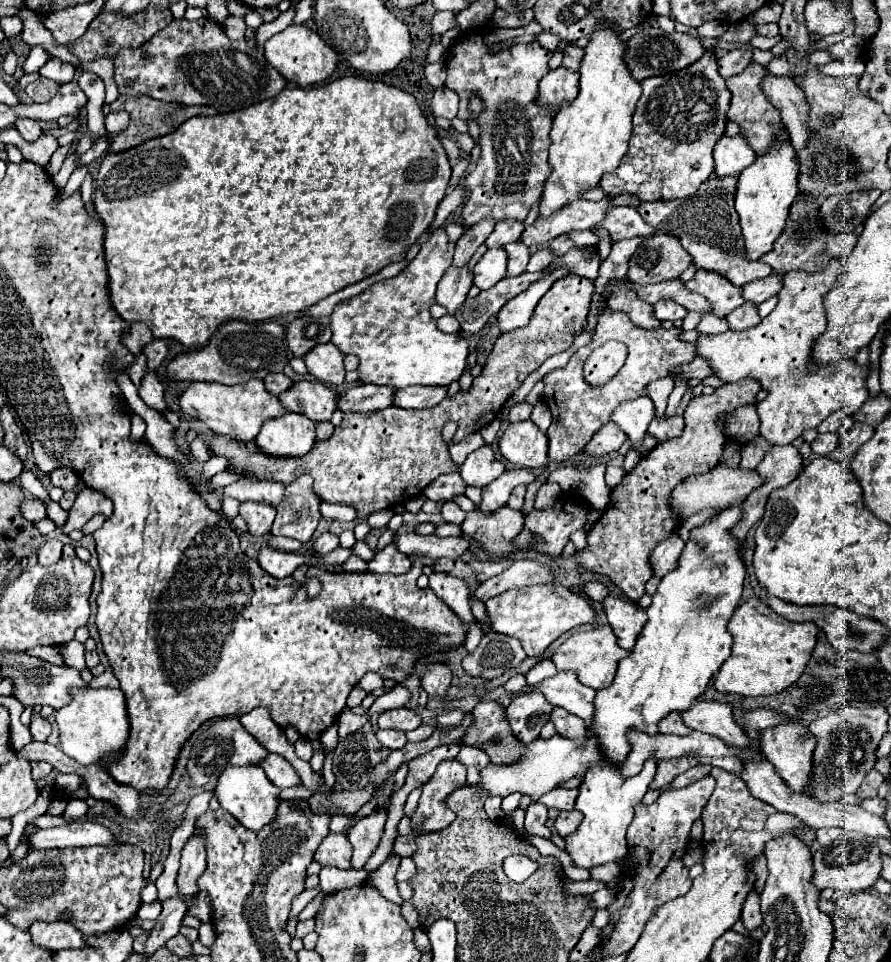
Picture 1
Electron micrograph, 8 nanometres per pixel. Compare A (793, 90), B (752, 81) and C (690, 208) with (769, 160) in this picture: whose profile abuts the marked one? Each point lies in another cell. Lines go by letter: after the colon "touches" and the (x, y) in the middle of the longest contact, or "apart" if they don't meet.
A: touches (791, 143)
B: touches (770, 144)
C: touches (739, 224)

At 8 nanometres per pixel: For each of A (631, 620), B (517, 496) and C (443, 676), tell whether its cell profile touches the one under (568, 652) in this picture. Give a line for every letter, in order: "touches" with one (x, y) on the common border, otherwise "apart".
A: touches (616, 638)
B: apart
C: apart

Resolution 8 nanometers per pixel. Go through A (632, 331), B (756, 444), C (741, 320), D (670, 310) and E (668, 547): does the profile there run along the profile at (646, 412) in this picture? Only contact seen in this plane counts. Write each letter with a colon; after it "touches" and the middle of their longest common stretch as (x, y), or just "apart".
A: touches (624, 402)
B: apart
C: apart
D: apart
E: apart

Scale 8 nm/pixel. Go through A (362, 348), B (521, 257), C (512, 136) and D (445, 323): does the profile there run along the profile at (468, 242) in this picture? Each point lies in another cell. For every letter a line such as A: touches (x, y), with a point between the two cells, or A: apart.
A: touches (453, 255)
B: apart
C: touches (481, 220)
D: apart

